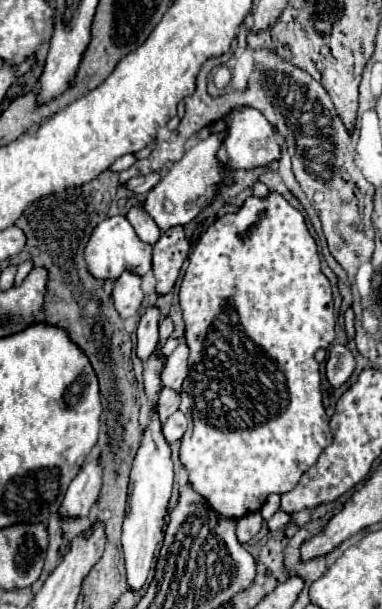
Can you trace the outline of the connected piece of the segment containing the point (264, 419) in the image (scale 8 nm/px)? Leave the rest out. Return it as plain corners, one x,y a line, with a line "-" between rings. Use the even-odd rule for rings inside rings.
270,192
268,198
256,198
250,196
244,206
234,212
216,218
206,232
200,236
196,242
192,254
188,256
188,266
180,284
180,308
182,308
182,318
184,318
184,338
186,346
190,348
188,356
188,376
182,384
180,392
180,410
188,418
188,430
182,436
182,446
180,446
180,464
188,474
190,486
208,502
208,506
218,512
222,518
244,518
246,514
258,512
266,498
270,494
286,494
290,492
300,476
316,464
318,456
326,446
332,444
332,434
328,428
328,416
322,404
322,394
320,394
320,364
314,360
314,352
318,348
328,348
334,340
334,300
332,300
332,288
328,278
320,270
320,258
316,252
316,242
312,234
306,228
304,216
292,208
280,194

